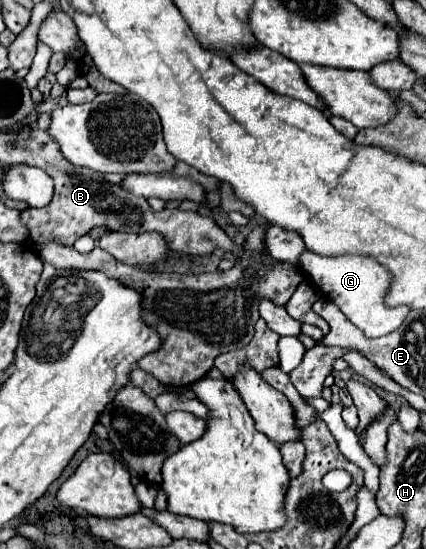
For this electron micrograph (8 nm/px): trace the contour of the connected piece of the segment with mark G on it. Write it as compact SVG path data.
M305 251L299 259L299 265L317 285L317 289L325 291L323 295L329 297L367 337L381 337L399 329L409 313L409 307L385 307L383 295L389 287L389 273L385 271L385 267L379 267L379 263L371 257L323 257L313 251Z

